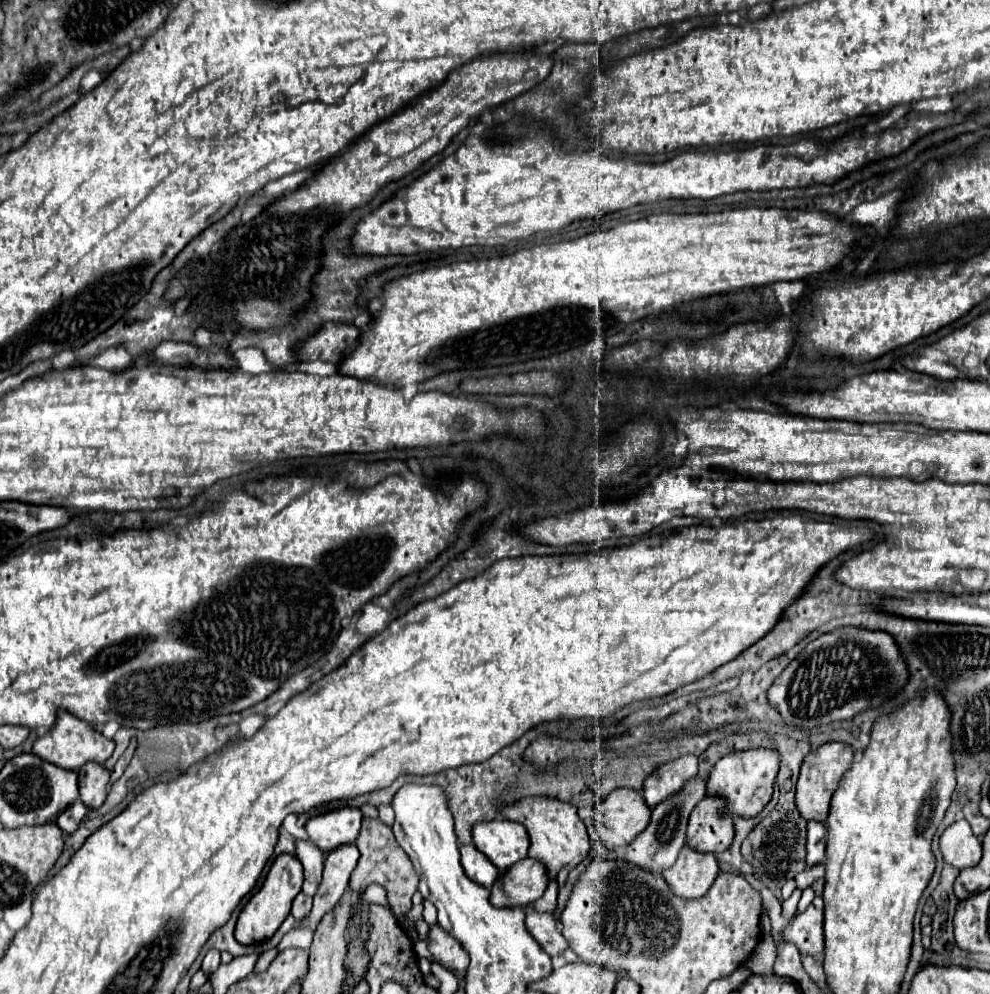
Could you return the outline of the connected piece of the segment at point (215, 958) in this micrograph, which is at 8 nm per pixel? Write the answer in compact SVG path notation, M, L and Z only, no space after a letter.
M210 949L210 951L206 953L204 961L202 961L202 971L208 973L208 975L212 975L212 973L218 969L218 965L220 965L220 953Z

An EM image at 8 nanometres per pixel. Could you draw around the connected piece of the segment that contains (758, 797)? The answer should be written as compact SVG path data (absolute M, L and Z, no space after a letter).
M752 747L724 755L710 773L708 795L720 795L726 799L728 811L738 817L756 817L772 797L774 779L780 769L780 753L776 749Z

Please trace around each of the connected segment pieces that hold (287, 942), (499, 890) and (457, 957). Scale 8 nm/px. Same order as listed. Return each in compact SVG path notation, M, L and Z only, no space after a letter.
M292 929L288 935L284 935L284 939L280 941L278 949L286 949L286 947L302 947L308 949L312 945L312 937L314 931L304 931L304 929Z
M526 857L496 879L490 903L494 907L526 907L544 895L548 881L546 867Z
M438 923L430 927L428 933L428 951L442 963L452 967L456 973L460 973L460 977L464 977L466 967L470 963L468 953L464 951L464 947L460 947L460 943L456 943L456 939L452 939Z

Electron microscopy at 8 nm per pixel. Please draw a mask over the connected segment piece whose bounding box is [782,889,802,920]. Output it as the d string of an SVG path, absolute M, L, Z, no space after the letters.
M796 889L794 895L782 903L782 907L784 907L784 917L788 920L791 920L796 914L800 895L802 895L802 889Z

